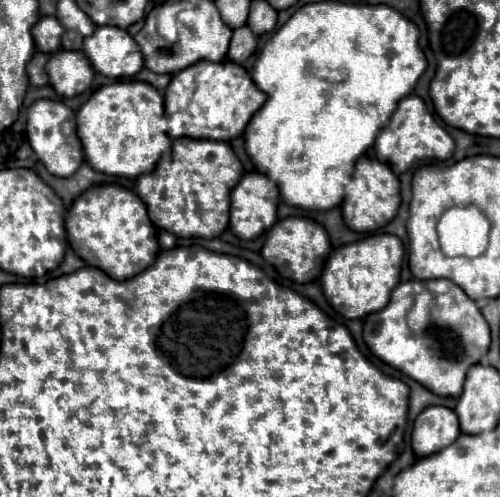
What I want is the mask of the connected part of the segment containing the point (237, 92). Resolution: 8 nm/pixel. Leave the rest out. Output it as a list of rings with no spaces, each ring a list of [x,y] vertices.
[[[198,61],[180,73],[176,73],[170,85],[164,91],[164,109],[168,119],[168,135],[170,137],[194,137],[194,139],[214,139],[214,141],[230,141],[240,137],[250,117],[264,105],[266,95],[254,85],[250,75],[242,65],[234,65],[232,61]]]

